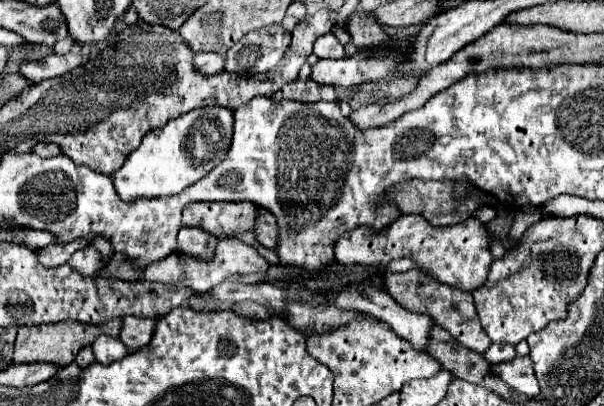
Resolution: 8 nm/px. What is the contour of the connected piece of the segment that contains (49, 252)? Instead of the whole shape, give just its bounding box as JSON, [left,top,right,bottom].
[36,239,88,267]

